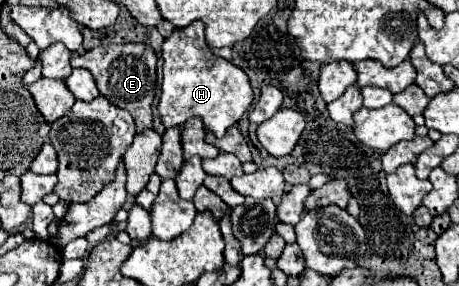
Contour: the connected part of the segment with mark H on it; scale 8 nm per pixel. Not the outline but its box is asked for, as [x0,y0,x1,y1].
[159,21,253,137]

